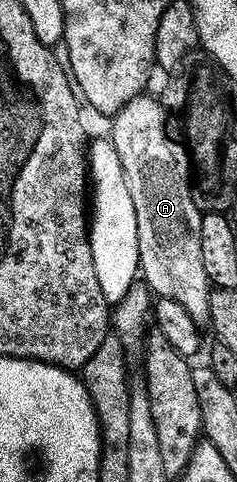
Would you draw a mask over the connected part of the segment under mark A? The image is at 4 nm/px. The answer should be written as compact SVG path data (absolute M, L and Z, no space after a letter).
M144 92L129 100L113 115L110 145L114 146L133 196L133 208L137 212L137 238L139 240L139 269L146 287L152 295L177 300L189 316L196 320L209 319L209 296L213 289L205 276L205 264L201 264L201 220L203 214L191 195L193 167L189 151L182 141L174 142L167 135L169 114L158 97L150 98Z

